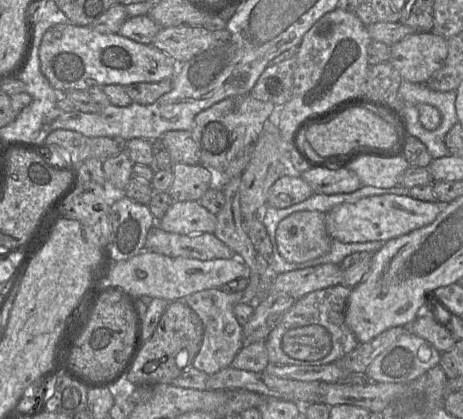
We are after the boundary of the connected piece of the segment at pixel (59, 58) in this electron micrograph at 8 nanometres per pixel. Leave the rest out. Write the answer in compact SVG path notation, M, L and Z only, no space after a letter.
M71 22L49 28L39 47L41 71L60 94L71 89L88 90L93 86L117 84L124 87L140 82L159 82L173 78L178 63L153 45L145 45L119 33L103 34L91 26Z

